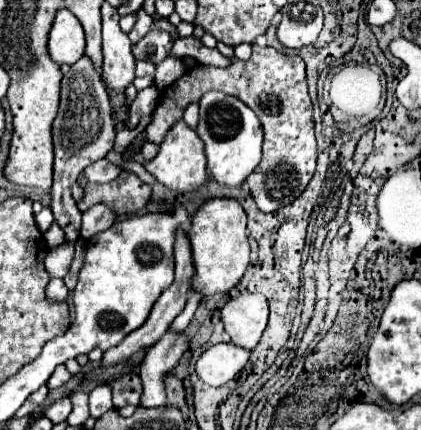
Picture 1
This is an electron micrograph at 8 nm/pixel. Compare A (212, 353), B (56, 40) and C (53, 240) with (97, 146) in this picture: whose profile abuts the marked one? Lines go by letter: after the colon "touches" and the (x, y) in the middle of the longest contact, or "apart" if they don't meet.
A: apart
B: touches (77, 60)
C: touches (62, 230)

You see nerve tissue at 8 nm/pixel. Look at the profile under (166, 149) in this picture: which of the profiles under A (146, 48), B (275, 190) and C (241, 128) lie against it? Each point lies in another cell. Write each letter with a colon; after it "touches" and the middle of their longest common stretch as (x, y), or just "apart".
A: apart
B: touches (168, 129)
C: touches (203, 151)

